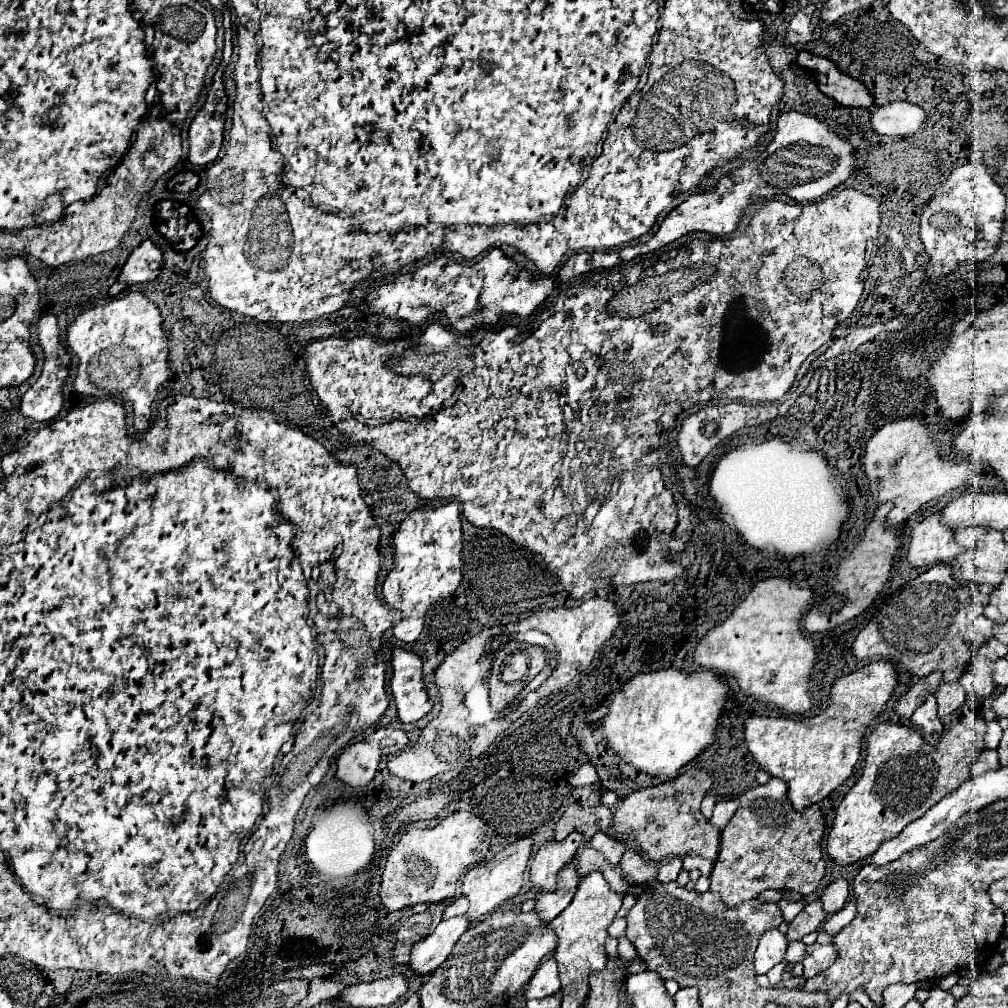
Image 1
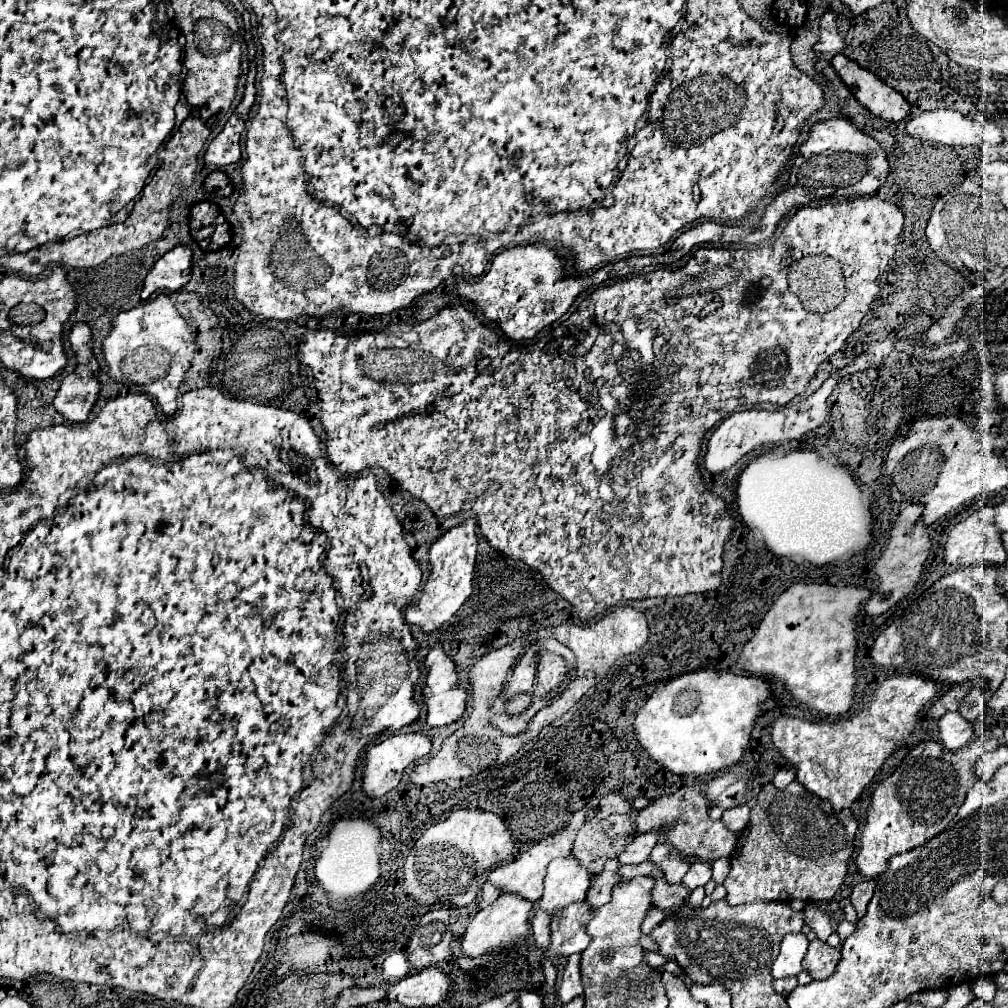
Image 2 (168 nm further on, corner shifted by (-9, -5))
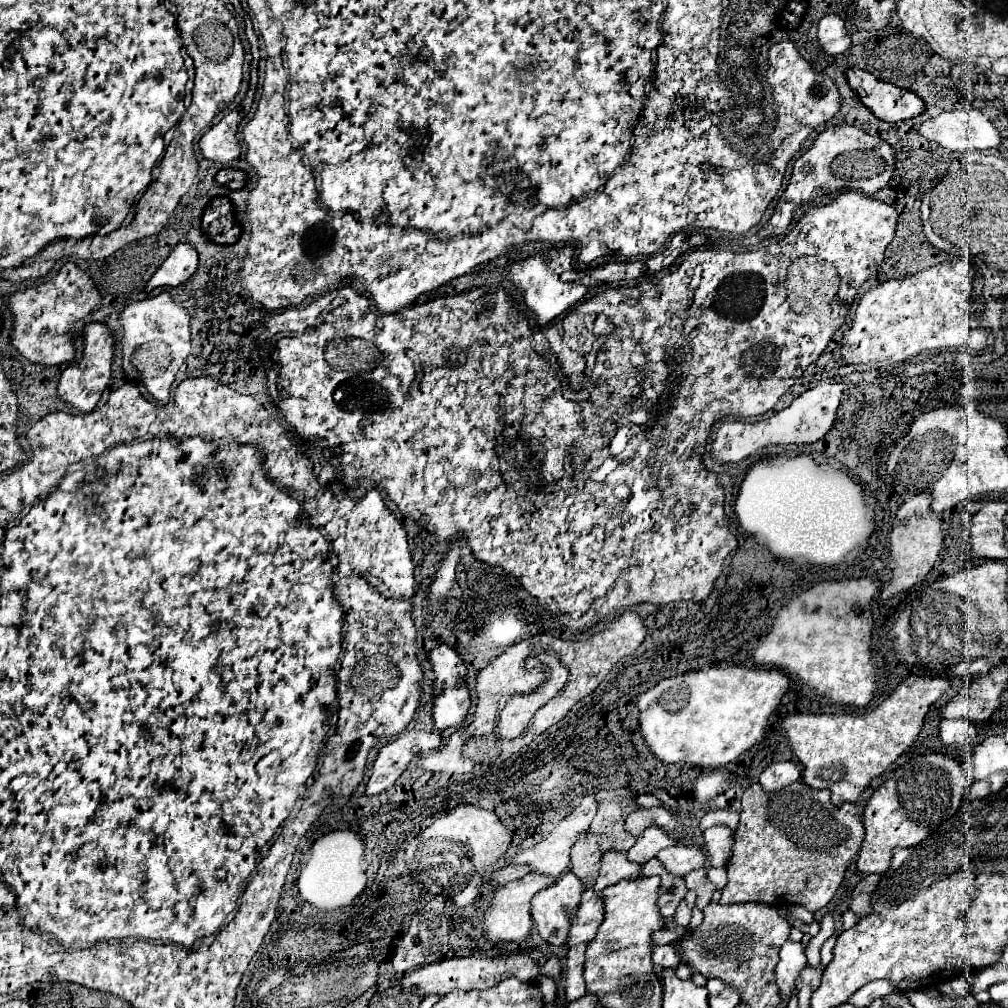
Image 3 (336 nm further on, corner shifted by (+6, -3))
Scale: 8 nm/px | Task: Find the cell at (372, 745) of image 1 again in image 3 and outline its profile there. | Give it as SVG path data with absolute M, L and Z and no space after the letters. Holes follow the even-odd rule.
M439 731L401 733L395 741L387 743L379 751L373 763L373 775L367 783L367 795L377 795L387 787L391 787L417 755L439 749L441 743L443 743L443 737Z

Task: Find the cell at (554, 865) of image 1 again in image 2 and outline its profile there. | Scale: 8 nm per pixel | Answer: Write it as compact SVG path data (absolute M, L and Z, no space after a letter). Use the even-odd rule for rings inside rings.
M572 855L564 859L554 859L548 865L548 873L544 879L544 893L538 901L538 907L554 915L554 911L564 909L574 901L582 901L590 887L592 875L580 867Z

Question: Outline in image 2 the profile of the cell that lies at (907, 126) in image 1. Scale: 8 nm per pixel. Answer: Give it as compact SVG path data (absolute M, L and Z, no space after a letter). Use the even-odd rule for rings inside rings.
M932 109L920 113L906 123L906 133L920 141L948 145L982 145L986 141L992 141L992 145L996 145L1004 141L1000 129L990 121L970 121L958 111L948 109Z

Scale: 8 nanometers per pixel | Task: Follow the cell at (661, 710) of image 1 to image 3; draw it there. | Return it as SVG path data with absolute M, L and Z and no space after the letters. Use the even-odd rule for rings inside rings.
M731 665L725 669L711 667L701 671L691 671L663 679L647 693L639 697L639 723L641 735L649 743L651 751L663 763L693 763L701 769L719 767L735 761L741 753L749 751L753 745L765 739L765 729L769 717L781 705L783 695L789 691L791 679L779 669L749 669L741 665Z

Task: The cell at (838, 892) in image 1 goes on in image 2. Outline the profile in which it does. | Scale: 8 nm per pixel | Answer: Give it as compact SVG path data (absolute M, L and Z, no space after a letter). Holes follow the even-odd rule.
M872 879L872 881L862 881L862 883L854 885L852 895L850 895L850 901L852 901L852 905L854 905L858 917L864 917L866 905L868 905L868 901L872 899L872 893L874 893L874 885L876 885L874 879Z

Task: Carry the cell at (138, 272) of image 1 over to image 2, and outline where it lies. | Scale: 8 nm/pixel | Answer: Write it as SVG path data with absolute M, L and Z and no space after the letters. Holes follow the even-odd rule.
M178 245L166 251L148 271L144 279L144 287L140 291L140 299L148 299L154 291L160 289L176 291L182 285L186 285L190 279L190 259L192 259L192 251L188 247Z

